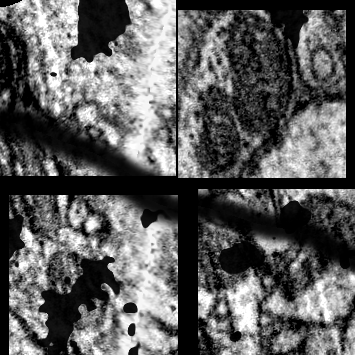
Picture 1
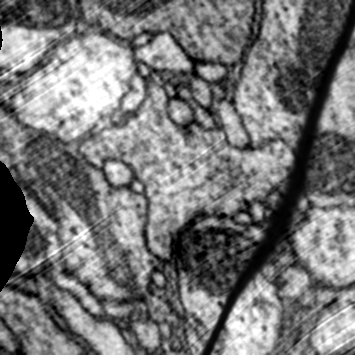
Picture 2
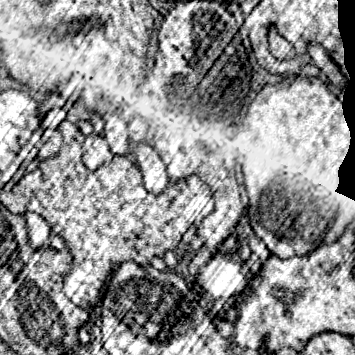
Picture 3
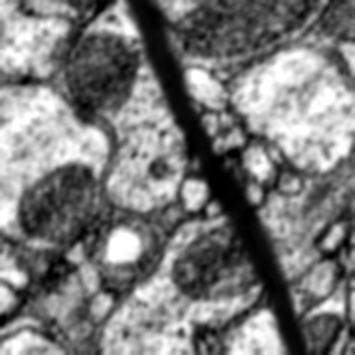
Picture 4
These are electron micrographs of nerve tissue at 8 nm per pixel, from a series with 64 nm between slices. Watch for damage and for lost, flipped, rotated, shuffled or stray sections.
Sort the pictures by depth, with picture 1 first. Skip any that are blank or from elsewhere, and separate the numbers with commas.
1, 3, 2, 4

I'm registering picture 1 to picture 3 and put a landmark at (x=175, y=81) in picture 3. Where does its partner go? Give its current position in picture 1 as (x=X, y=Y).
(x=213, y=96)

